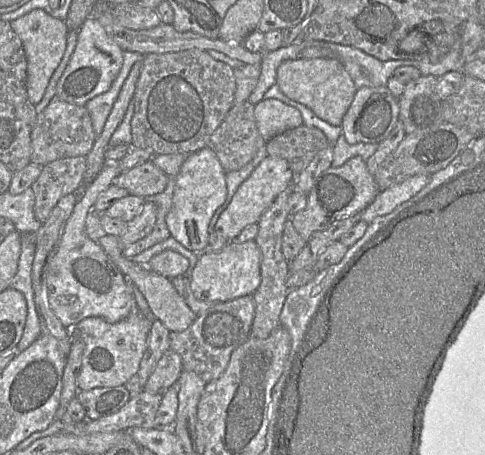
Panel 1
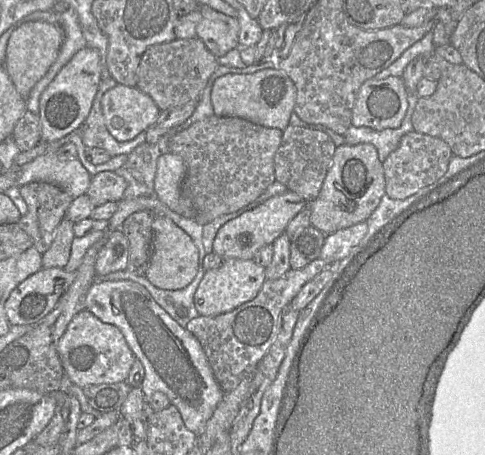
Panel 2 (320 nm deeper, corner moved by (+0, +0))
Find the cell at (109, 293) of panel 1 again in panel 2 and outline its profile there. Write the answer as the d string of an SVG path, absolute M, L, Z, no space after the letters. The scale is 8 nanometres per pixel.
M131 280L95 281L87 293L85 309L102 322L115 325L122 332L128 346L143 365L144 377L140 388L145 400L149 403L156 391L165 393L180 412L186 428L200 435L225 392L215 379L198 339L173 320L141 284Z

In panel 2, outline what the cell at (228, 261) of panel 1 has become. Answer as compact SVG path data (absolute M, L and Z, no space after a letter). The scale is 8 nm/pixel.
M225 259L215 269L205 271L194 294L194 305L202 316L217 316L230 312L256 297L265 281L265 268L252 259Z

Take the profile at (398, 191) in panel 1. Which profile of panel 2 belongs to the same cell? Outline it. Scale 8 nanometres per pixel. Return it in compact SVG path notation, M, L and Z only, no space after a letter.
M366 221L326 234L319 258L327 264L335 264L345 258L367 231Z

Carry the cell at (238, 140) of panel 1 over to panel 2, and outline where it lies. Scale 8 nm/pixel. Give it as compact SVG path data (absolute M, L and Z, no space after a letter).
M214 114L212 116L206 117L200 121L195 122L190 127L177 133L175 136L173 136L169 140L169 144L168 144L169 152L179 155L183 159L186 165L187 173L182 184L182 192L183 192L183 195L186 198L188 198L190 202L192 203L195 210L194 219L198 223L200 223L201 225L204 225L208 222L211 222L212 220L214 220L215 218L219 216L240 210L241 208L255 201L266 190L266 188L276 180L275 173L274 173L274 155L281 144L282 134L283 134L283 131L281 131L280 129L264 127L261 125L252 123L243 118L220 117Z

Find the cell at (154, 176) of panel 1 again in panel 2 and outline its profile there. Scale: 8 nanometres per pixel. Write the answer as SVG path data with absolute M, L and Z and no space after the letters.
M102 171L91 178L86 194L98 207L109 201L118 202L123 199L127 185L127 181L115 171Z

